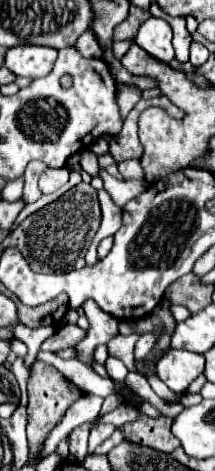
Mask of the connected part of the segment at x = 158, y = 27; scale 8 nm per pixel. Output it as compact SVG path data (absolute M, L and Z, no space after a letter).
M148 18L140 30L134 42L146 50L150 56L154 56L160 62L170 64L174 58L174 48L172 48L172 30L170 24L160 20L160 18Z

